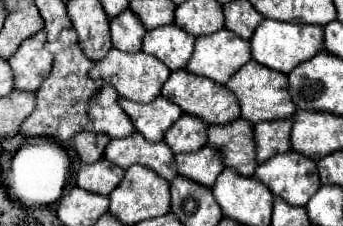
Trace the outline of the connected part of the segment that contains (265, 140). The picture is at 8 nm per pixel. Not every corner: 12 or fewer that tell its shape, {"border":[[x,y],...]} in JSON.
{"border":[[292,120],[258,122],[258,164],[290,150]]}

